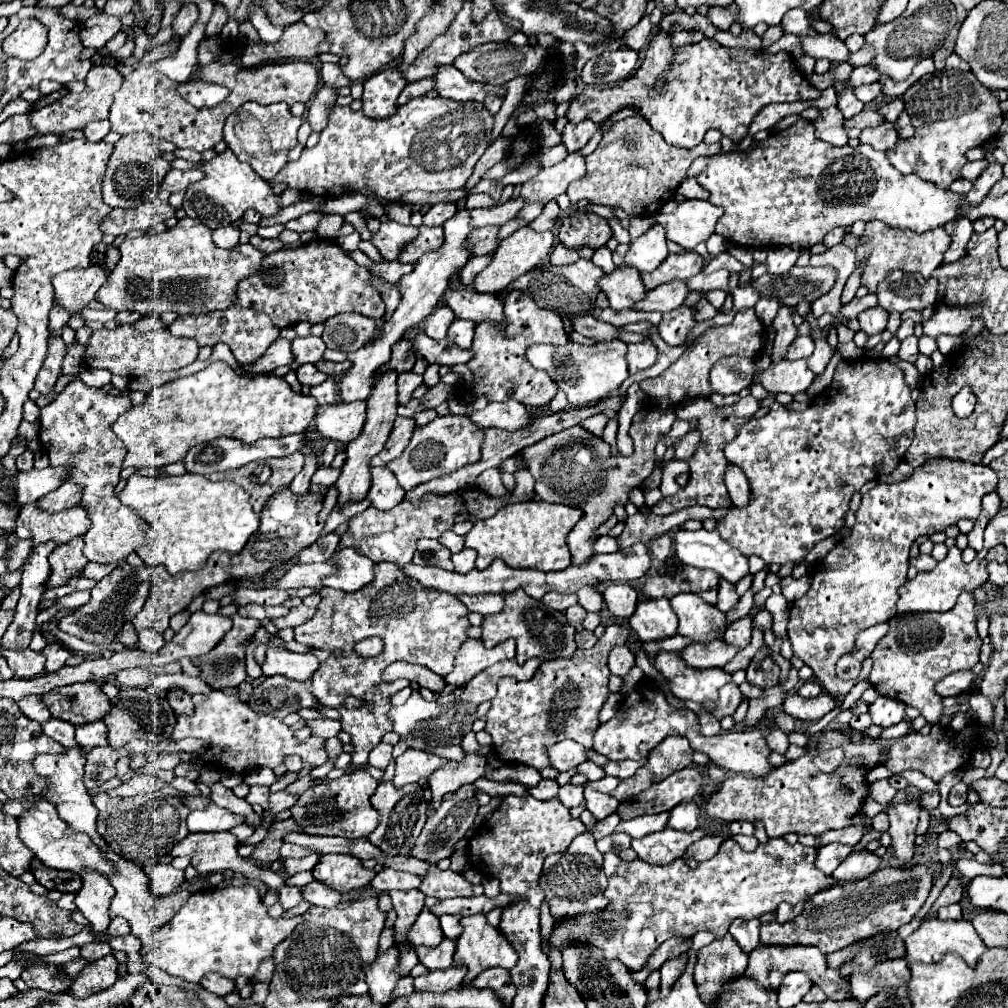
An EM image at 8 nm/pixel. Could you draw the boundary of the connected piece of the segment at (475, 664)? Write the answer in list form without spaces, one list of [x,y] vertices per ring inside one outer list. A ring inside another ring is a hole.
[[[468,639],[464,645],[460,645],[456,653],[456,665],[452,673],[448,673],[444,679],[450,685],[466,685],[476,673],[484,671],[486,667],[516,657],[516,643],[514,641],[502,641],[500,645],[486,649],[480,639]]]

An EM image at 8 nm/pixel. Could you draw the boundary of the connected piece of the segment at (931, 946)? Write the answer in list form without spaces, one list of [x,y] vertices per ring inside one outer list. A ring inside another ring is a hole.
[[[924,919],[924,923],[906,939],[906,961],[924,961],[924,963],[936,963],[940,961],[946,953],[956,953],[962,957],[968,965],[976,967],[976,961],[984,955],[984,941],[980,941],[980,935],[976,933],[974,925],[966,919],[960,921],[940,921],[940,919]]]

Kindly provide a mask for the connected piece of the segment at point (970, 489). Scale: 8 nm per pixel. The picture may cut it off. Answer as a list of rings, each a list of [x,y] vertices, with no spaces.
[[[940,459],[936,463],[924,463],[918,467],[908,479],[894,485],[876,485],[866,495],[862,495],[860,509],[856,511],[856,525],[852,527],[852,535],[838,541],[838,545],[824,557],[822,563],[816,565],[812,575],[812,585],[804,597],[792,603],[790,621],[788,621],[788,637],[792,643],[794,657],[802,659],[812,671],[816,681],[834,697],[844,697],[858,679],[842,681],[836,677],[834,665],[854,647],[854,639],[860,631],[886,623],[896,613],[898,587],[906,583],[908,571],[908,549],[914,539],[944,531],[950,525],[956,525],[960,519],[976,519],[980,515],[980,501],[986,493],[996,489],[996,473],[992,473],[986,465],[972,465],[954,459]]]

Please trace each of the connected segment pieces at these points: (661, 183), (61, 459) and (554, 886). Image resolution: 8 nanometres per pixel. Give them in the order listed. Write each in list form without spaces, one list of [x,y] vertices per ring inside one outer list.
[[[622,119],[614,123],[604,135],[594,153],[586,155],[586,175],[580,181],[574,181],[566,195],[572,205],[580,199],[590,199],[596,205],[614,205],[620,207],[626,215],[650,217],[660,211],[660,207],[674,197],[678,185],[686,177],[686,169],[700,155],[720,153],[720,143],[706,145],[700,143],[692,149],[672,147],[656,133],[644,119]]]
[[[70,381],[60,395],[54,395],[52,403],[46,405],[40,415],[38,437],[40,437],[42,449],[50,457],[50,465],[70,465],[72,473],[66,479],[72,479],[84,487],[80,505],[86,507],[88,517],[92,521],[92,527],[84,535],[84,555],[88,561],[94,561],[94,563],[116,565],[116,563],[124,561],[140,545],[146,545],[146,541],[148,541],[146,539],[146,521],[136,511],[124,507],[114,493],[114,489],[120,481],[122,461],[124,461],[126,453],[124,453],[124,443],[110,431],[110,423],[114,423],[118,419],[118,415],[122,415],[128,407],[132,407],[132,403],[126,395],[108,395],[102,389],[84,385],[82,381]]]
[[[592,833],[578,835],[564,853],[554,853],[544,861],[544,871],[540,877],[540,887],[550,905],[550,913],[558,917],[600,913],[608,907],[608,899],[602,895],[608,887],[608,879],[602,871],[602,853],[596,849],[596,839]]]

